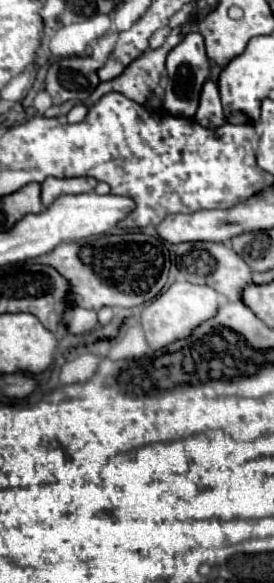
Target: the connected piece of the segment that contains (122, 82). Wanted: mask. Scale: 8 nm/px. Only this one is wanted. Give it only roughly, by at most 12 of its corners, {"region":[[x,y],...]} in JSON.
{"region":[[171,29],[165,43],[145,51],[119,77],[101,83],[89,105],[117,91],[145,105],[165,71],[167,53],[183,39]]}

